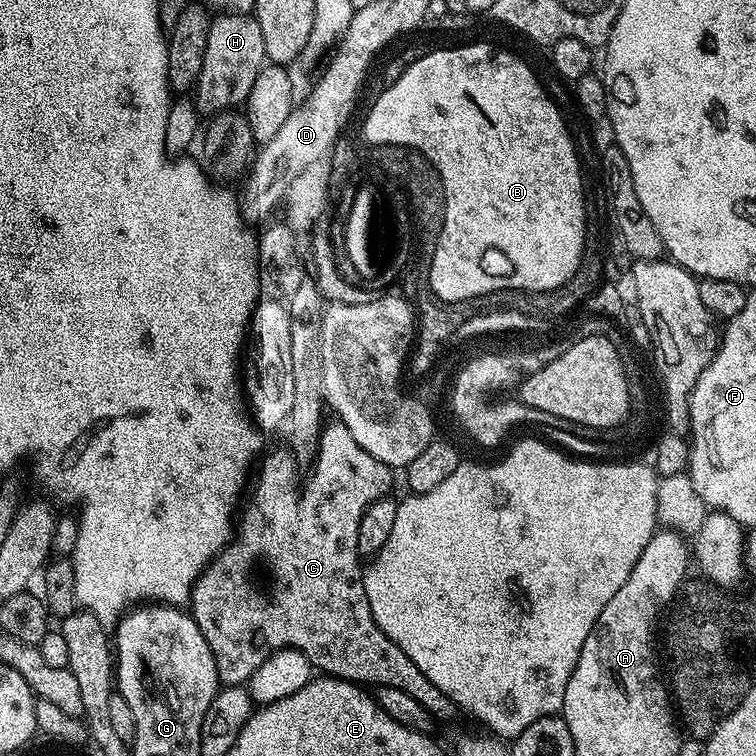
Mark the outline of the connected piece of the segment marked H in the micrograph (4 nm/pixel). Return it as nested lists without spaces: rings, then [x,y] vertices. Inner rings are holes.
[[[220,14],[217,16],[220,17],[215,17],[212,20],[210,34],[206,38],[206,58],[202,58],[200,79],[196,81],[194,89],[196,107],[204,114],[239,109],[247,101],[250,86],[254,86],[254,78],[258,78],[258,74],[266,63],[264,43],[262,42],[262,26],[258,26],[255,18],[248,14]]]

